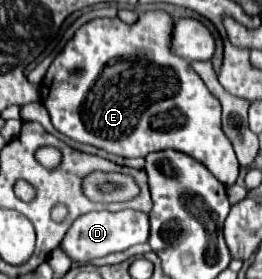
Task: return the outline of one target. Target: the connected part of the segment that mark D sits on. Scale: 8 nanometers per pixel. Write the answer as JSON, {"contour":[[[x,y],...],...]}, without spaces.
{"contour":[[[91,211],[81,215],[67,231],[67,235],[61,241],[61,249],[63,253],[75,261],[75,263],[87,263],[99,257],[105,257],[109,253],[117,253],[117,251],[125,251],[133,245],[145,243],[149,239],[149,217],[141,211]]]}

